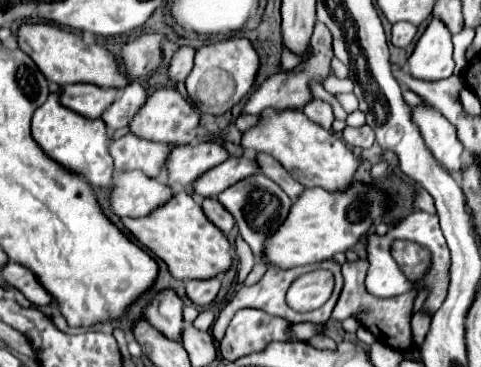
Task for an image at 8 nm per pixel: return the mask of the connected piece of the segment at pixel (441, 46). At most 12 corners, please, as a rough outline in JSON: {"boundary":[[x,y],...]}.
{"boundary":[[433,18],[407,70],[417,80],[453,74],[451,34]]}

